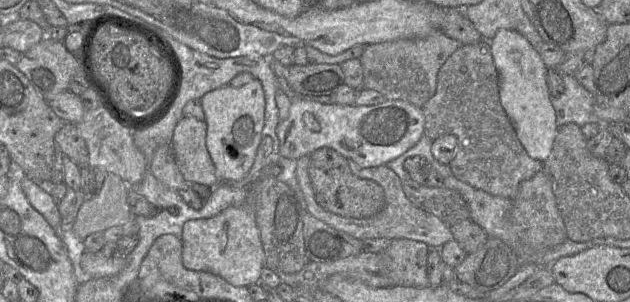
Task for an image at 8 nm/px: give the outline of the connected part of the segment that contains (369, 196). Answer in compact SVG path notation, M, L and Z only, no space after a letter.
M322 147L310 155L309 177L316 201L325 210L344 217L359 218L360 215L375 217L385 206L385 191L374 180L355 175L348 159L329 147Z

